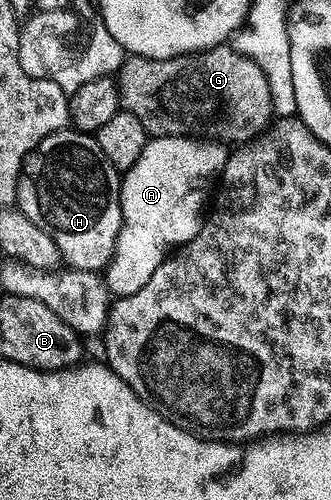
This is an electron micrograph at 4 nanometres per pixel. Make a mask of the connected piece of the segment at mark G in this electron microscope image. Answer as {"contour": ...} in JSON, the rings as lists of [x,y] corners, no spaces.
{"contour":[[[224,44],[222,46],[214,46],[212,50],[201,50],[198,54],[185,54],[177,58],[141,58],[131,56],[124,61],[123,65],[117,71],[117,89],[119,92],[120,107],[129,112],[133,112],[133,116],[137,116],[137,120],[141,120],[141,124],[148,128],[154,127],[156,131],[171,132],[175,126],[175,122],[184,122],[187,126],[248,126],[251,132],[259,132],[264,129],[272,121],[273,107],[271,105],[271,93],[269,86],[265,80],[265,76],[261,72],[261,68],[257,68],[255,64],[243,54],[239,54],[234,45]]]}

